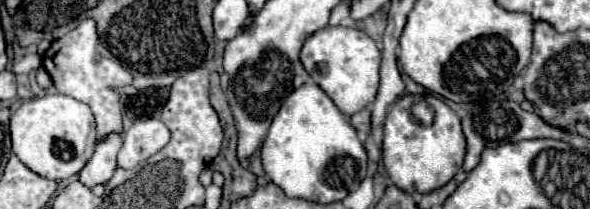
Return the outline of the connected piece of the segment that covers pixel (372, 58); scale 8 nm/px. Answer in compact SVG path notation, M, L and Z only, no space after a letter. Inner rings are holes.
M324 27L306 39L300 61L344 115L350 117L374 101L380 81L380 49L364 31L352 27Z

